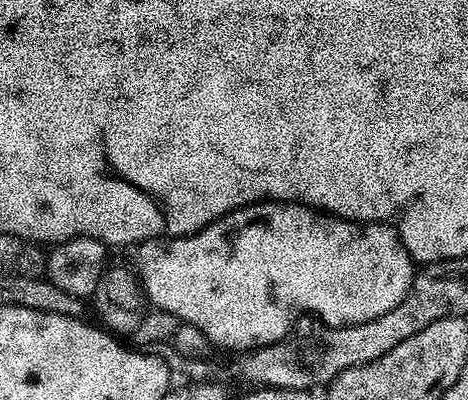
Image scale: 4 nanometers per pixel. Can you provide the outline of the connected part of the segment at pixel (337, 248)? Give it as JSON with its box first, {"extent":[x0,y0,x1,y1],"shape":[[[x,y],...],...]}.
{"extent":[135,202,415,354],"shape":[[[288,202],[249,204],[238,212],[231,212],[228,216],[222,216],[220,220],[214,224],[209,224],[200,232],[194,232],[192,236],[144,240],[143,243],[136,245],[135,252],[137,252],[135,268],[139,273],[141,287],[148,303],[154,309],[175,314],[182,324],[199,326],[199,330],[203,330],[203,334],[207,334],[210,345],[217,347],[218,344],[221,348],[230,348],[233,354],[244,354],[268,344],[282,343],[290,335],[289,327],[296,322],[300,312],[314,312],[322,320],[320,322],[322,325],[331,328],[371,322],[375,318],[379,318],[379,314],[387,314],[387,310],[399,306],[402,298],[409,295],[409,288],[413,285],[415,275],[415,262],[403,246],[400,236],[390,225],[380,222],[340,220],[338,216],[331,216],[320,210],[314,210],[308,204],[291,204]]]}

